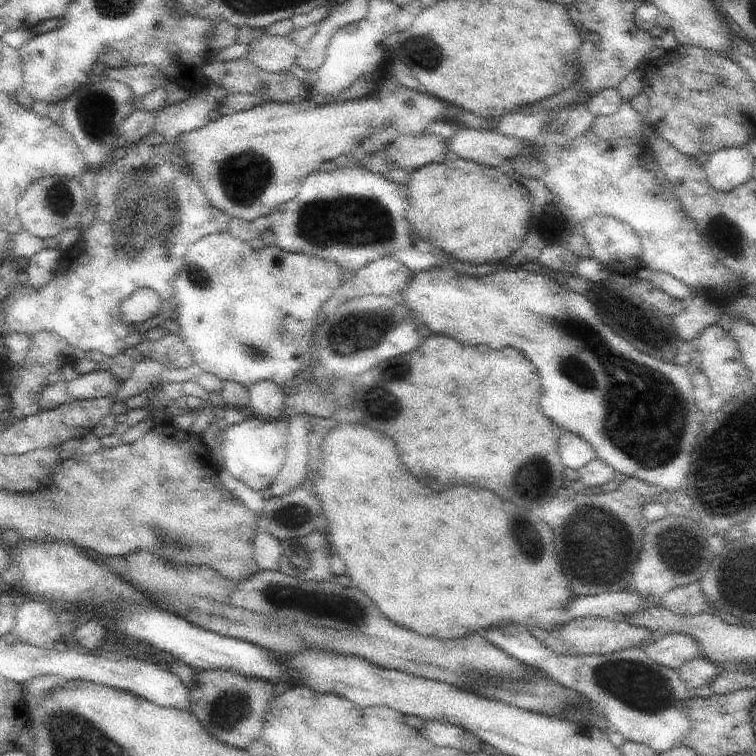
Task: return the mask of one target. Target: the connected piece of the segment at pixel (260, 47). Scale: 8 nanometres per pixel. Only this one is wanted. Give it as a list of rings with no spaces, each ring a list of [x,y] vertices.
[[[257,34],[247,58],[261,70],[270,73],[290,72],[297,64],[299,52],[292,38]]]

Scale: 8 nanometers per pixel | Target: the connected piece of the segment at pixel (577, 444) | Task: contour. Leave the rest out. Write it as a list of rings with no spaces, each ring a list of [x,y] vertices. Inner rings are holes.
[[[562,429],[558,450],[565,468],[581,470],[598,457],[596,450],[582,436]]]

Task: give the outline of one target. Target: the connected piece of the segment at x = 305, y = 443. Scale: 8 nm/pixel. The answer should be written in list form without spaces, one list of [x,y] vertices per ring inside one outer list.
[[[296,414],[289,420],[289,436],[286,448],[286,462],[278,477],[270,486],[273,496],[287,496],[304,482],[309,462],[310,416]]]

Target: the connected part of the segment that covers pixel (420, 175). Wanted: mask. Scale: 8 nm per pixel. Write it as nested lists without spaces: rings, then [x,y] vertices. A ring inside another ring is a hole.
[[[459,157],[449,158],[440,164],[426,164],[411,174],[407,184],[410,206],[406,212],[406,220],[422,240],[442,248],[448,256],[452,256],[452,261],[469,262],[470,265],[502,262],[522,246],[529,230],[532,198],[528,190],[518,182],[517,177],[510,178],[499,168]]]

